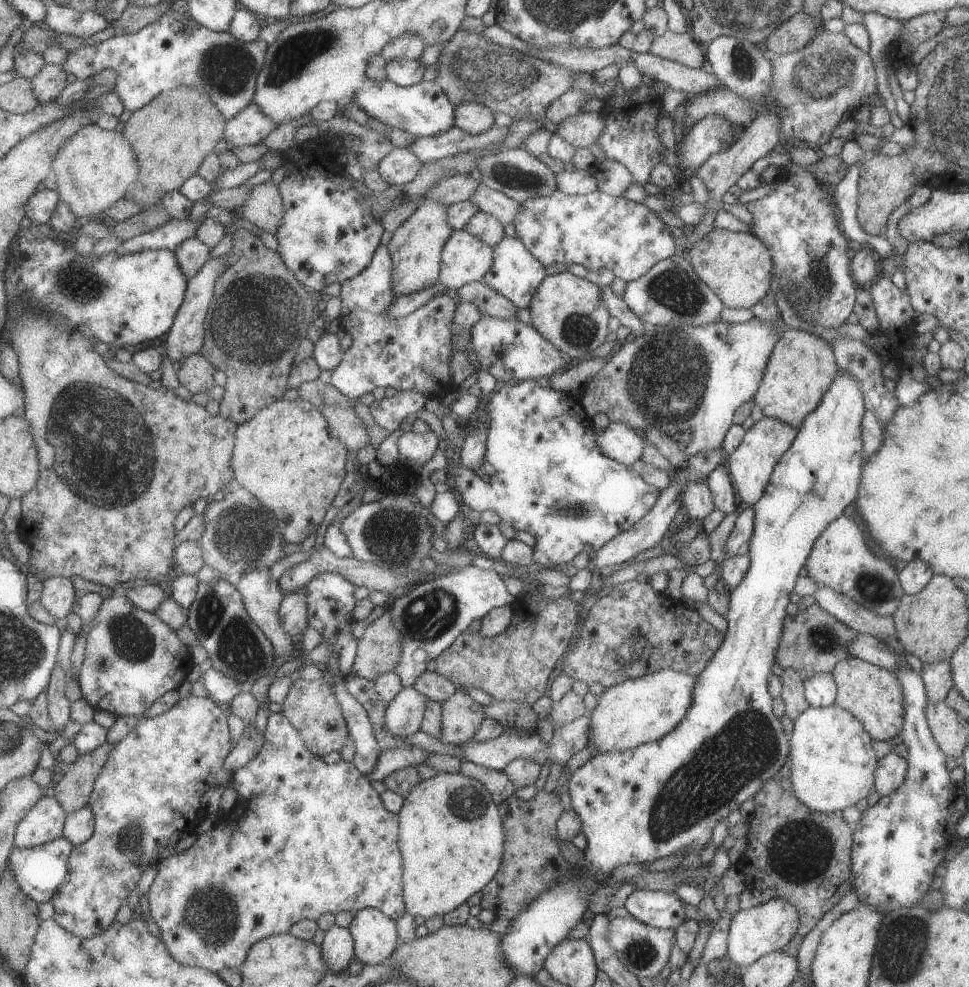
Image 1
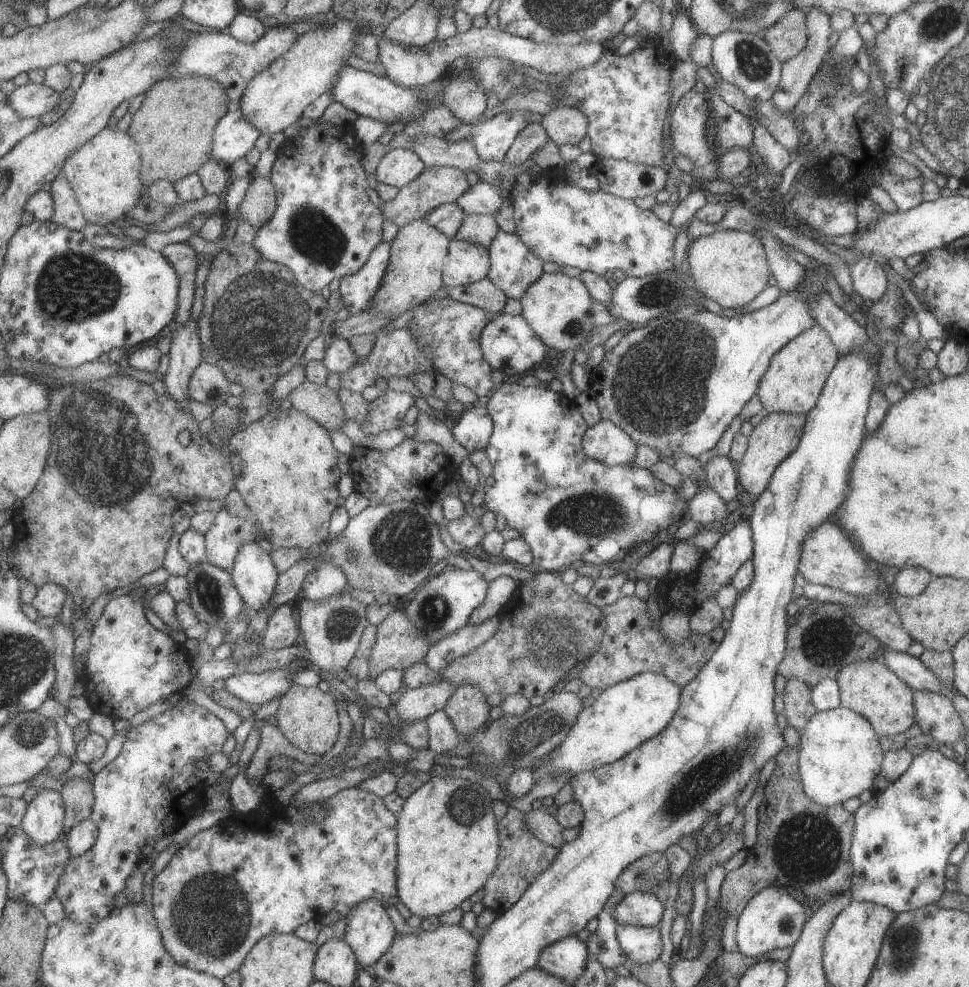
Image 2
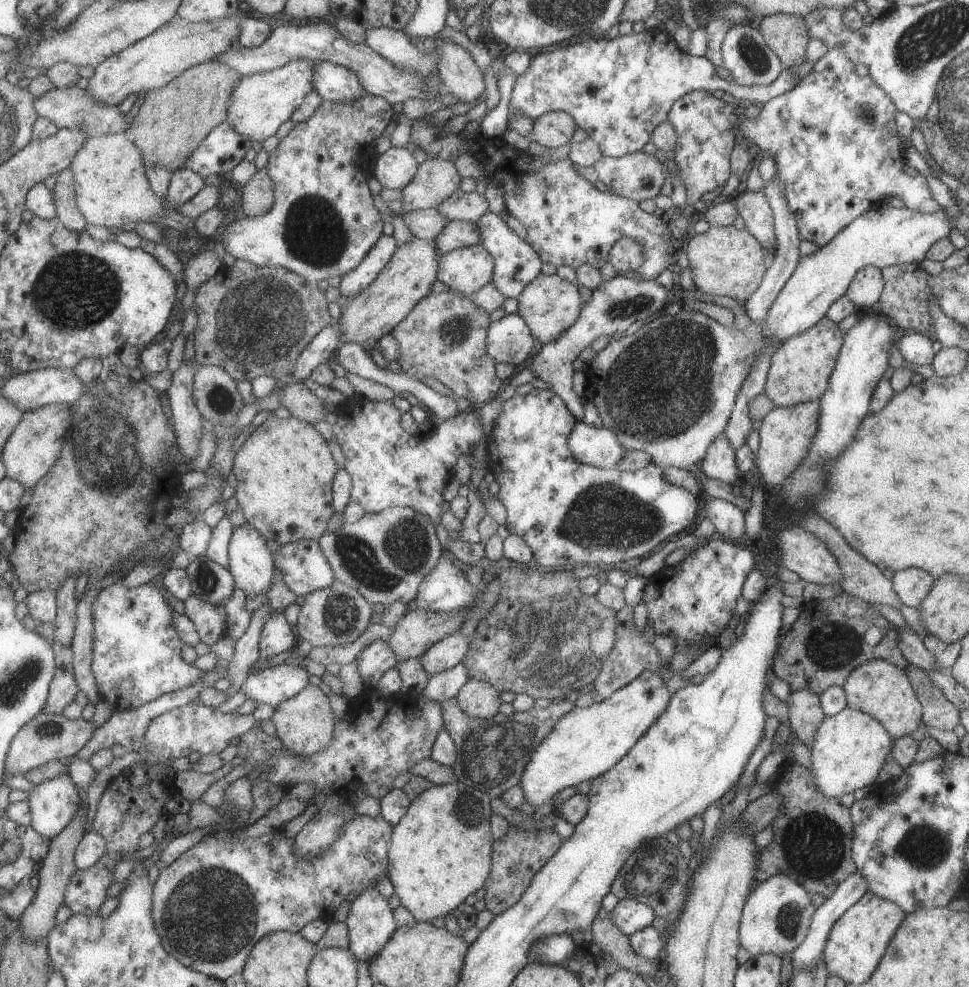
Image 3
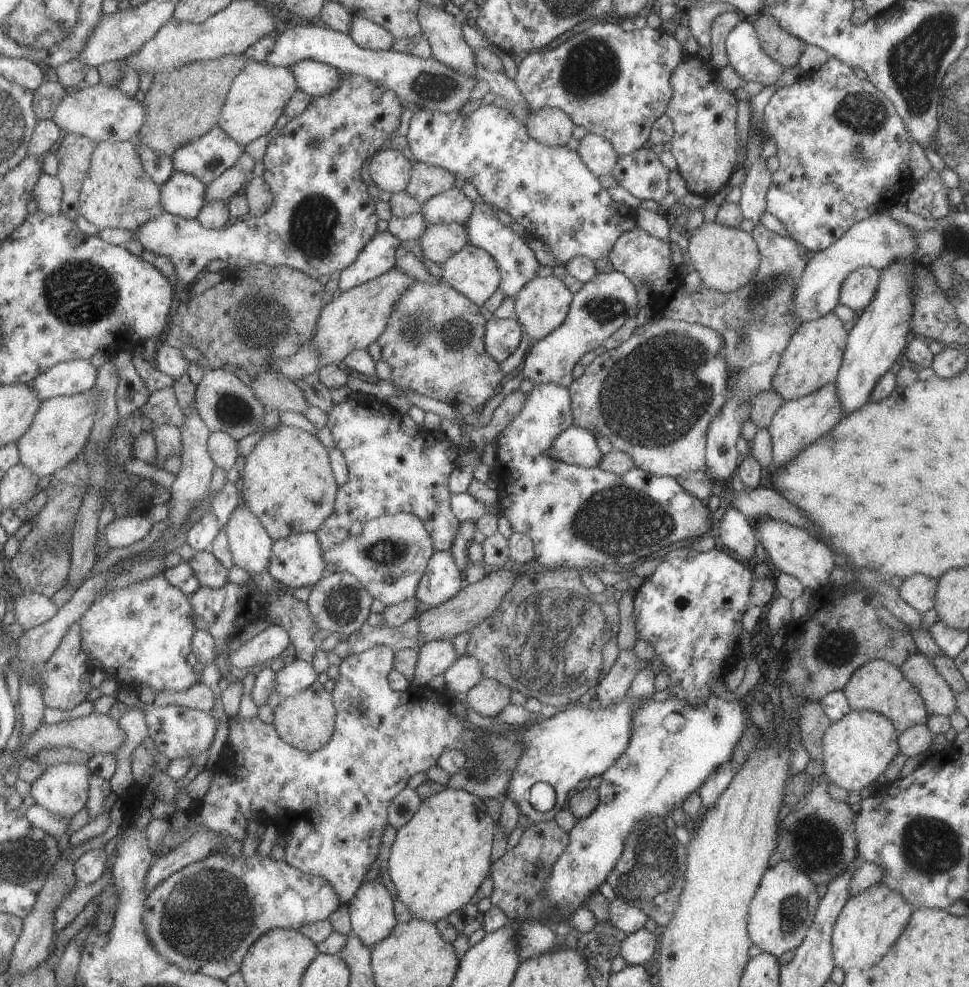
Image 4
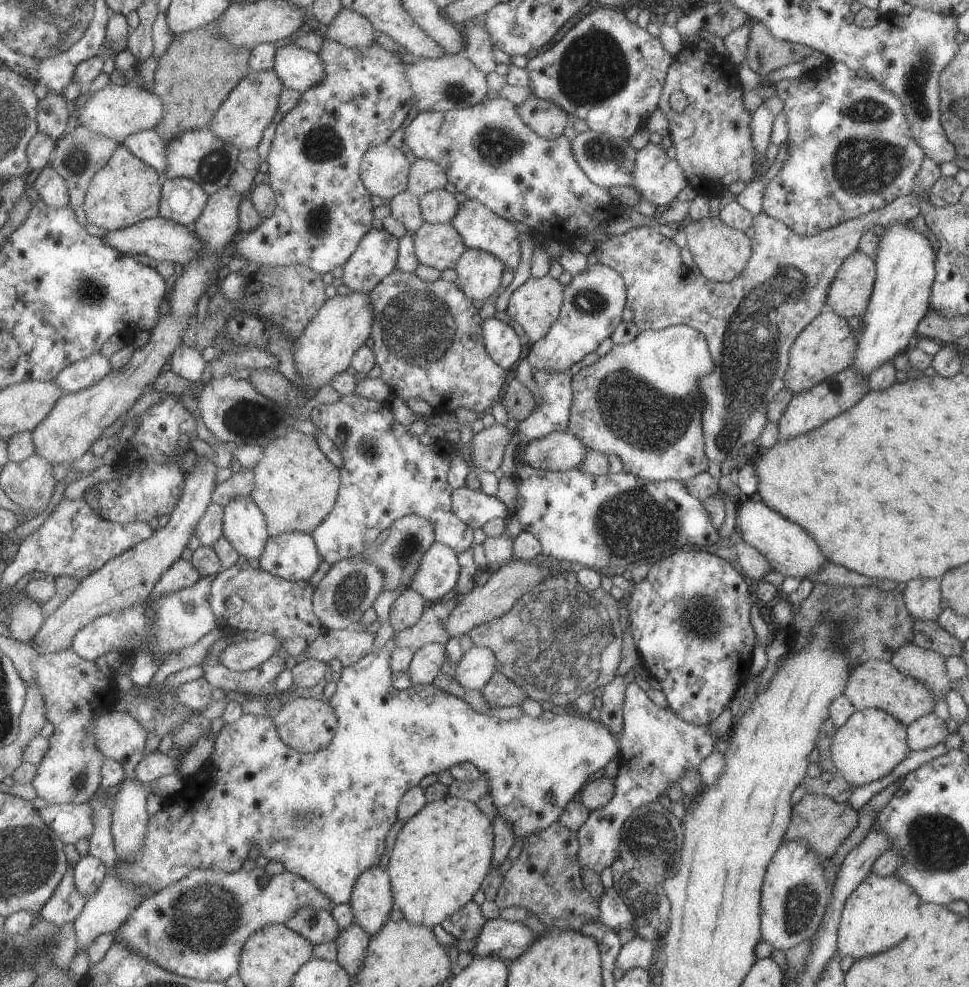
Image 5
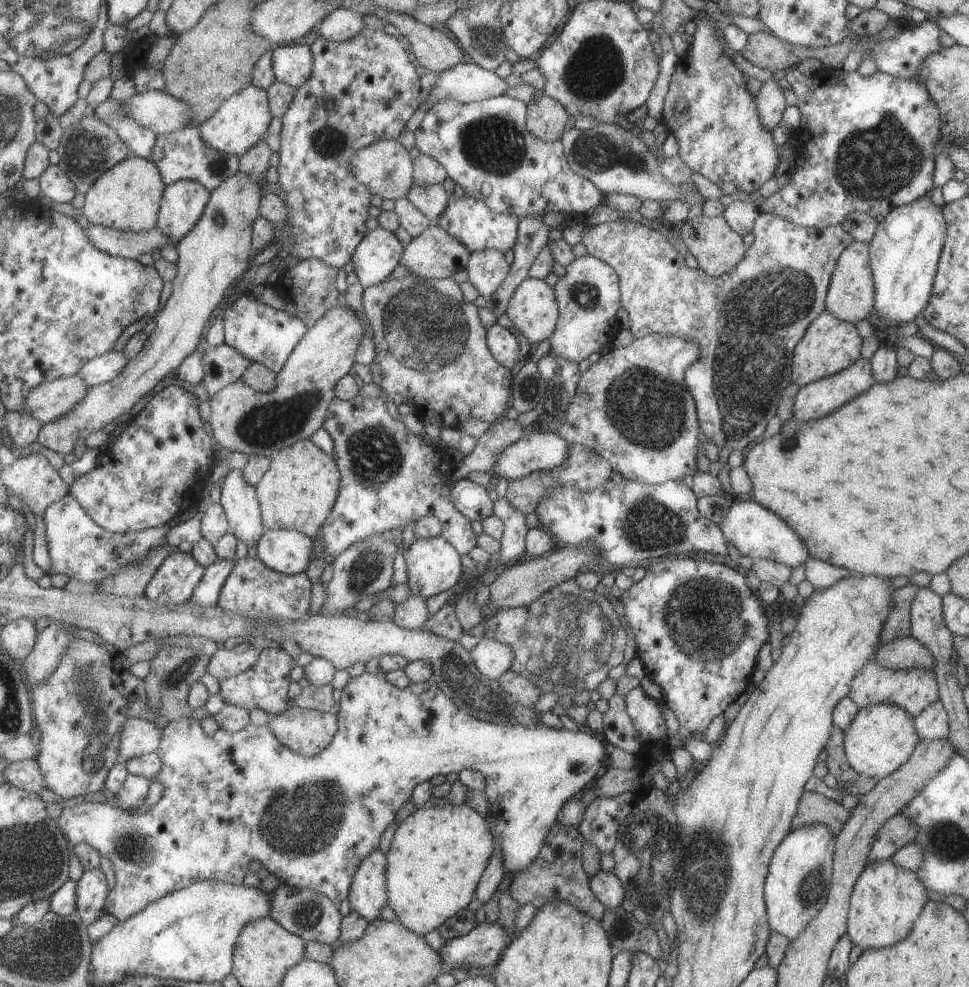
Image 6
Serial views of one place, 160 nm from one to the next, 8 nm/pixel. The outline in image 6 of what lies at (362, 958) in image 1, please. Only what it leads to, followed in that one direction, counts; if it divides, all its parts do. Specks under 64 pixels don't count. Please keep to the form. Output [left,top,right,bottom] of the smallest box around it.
[346,847,387,922]

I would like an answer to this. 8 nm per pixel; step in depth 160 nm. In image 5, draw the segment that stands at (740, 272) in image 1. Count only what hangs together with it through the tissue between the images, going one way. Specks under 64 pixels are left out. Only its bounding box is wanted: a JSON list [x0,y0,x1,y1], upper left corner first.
[682,216,751,283]

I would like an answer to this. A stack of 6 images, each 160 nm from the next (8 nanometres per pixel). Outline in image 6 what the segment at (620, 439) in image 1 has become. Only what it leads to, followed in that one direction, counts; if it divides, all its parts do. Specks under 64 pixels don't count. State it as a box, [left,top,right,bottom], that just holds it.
[488,432,568,481]

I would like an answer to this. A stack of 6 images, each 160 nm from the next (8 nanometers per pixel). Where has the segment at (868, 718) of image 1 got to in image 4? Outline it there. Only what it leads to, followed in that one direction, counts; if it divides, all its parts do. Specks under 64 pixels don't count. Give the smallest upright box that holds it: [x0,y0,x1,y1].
[842,659,929,734]

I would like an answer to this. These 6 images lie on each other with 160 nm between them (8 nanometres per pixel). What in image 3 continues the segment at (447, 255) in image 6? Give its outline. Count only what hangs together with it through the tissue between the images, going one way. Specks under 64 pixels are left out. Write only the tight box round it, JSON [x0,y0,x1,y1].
[433,221,479,256]

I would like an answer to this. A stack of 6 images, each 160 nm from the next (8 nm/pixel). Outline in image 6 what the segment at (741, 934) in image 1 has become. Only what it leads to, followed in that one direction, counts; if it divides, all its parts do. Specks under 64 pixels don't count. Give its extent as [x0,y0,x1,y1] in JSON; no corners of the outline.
[764,823,836,940]

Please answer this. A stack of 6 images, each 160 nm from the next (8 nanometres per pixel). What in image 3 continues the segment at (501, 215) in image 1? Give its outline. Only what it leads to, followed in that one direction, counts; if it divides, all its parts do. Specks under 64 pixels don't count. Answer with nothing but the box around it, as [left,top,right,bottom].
[434,189,487,225]

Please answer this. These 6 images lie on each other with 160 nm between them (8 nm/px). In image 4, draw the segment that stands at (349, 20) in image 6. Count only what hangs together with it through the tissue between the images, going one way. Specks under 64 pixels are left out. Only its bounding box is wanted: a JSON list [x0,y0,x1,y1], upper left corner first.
[348,17,395,51]

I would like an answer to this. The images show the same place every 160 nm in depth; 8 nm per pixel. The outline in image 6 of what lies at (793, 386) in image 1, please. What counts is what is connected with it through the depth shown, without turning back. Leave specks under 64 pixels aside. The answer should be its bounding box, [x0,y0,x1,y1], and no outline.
[790,311,861,387]

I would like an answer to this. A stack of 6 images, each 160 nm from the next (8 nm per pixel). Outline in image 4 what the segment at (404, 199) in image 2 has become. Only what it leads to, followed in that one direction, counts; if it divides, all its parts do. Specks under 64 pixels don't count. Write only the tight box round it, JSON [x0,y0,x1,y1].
[405,161,455,204]

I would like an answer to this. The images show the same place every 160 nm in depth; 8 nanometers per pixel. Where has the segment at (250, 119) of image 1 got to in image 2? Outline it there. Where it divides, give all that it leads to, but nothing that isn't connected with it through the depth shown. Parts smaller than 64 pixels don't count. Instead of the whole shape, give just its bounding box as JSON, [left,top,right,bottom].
[210,110,260,168]

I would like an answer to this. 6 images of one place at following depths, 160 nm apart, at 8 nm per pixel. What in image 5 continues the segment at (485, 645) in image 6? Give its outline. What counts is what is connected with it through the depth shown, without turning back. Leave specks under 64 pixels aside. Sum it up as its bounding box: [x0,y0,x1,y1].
[454,645,496,690]

